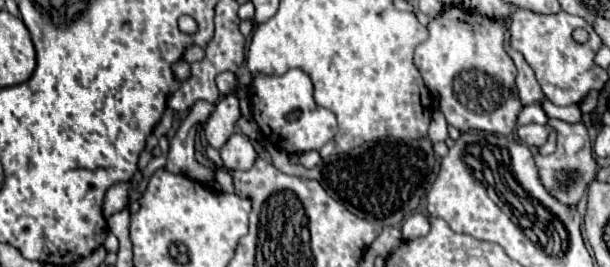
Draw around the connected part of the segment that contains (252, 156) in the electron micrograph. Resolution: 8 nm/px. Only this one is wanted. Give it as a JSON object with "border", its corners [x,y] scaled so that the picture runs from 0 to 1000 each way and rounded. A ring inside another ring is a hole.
{"border":[[[397,494],[377,509],[377,524],[364,547],[361,584],[367,599],[367,622],[377,637],[410,637],[423,592],[413,532]]]}

